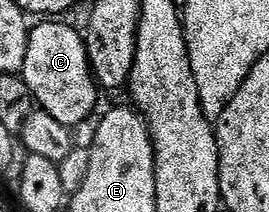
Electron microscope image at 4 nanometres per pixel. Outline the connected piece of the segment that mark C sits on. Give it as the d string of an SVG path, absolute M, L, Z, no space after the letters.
M43 19L31 32L28 55L21 66L21 76L27 81L38 108L53 115L57 123L78 127L95 109L99 101L97 84L89 56L89 45L71 25L62 25L59 19Z

